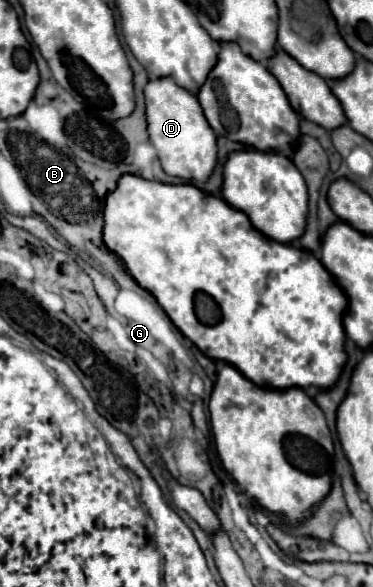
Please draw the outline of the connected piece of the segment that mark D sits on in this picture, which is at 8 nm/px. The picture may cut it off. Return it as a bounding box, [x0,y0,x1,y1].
[144,78,218,184]

